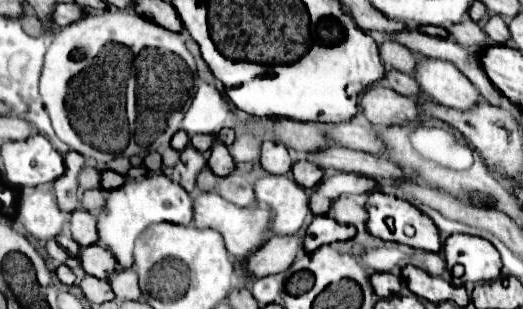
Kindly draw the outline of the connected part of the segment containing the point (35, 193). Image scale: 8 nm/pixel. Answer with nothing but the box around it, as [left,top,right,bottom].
[21,186,69,240]

